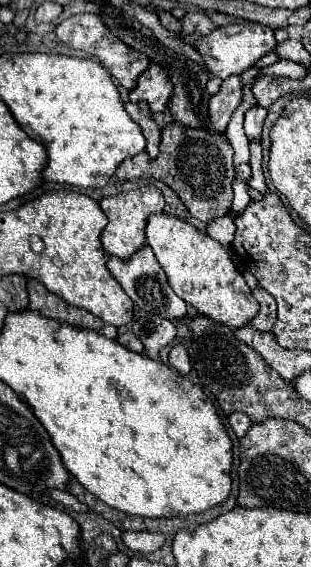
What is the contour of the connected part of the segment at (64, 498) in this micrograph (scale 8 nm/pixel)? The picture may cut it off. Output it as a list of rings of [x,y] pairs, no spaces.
[[[53,488],[53,490],[51,490],[51,498],[53,498],[55,502],[63,504],[63,506],[71,506],[71,508],[77,510],[77,512],[85,512],[85,510],[87,510],[87,506],[81,504],[81,502],[77,502],[67,490],[57,490],[57,488]]]

